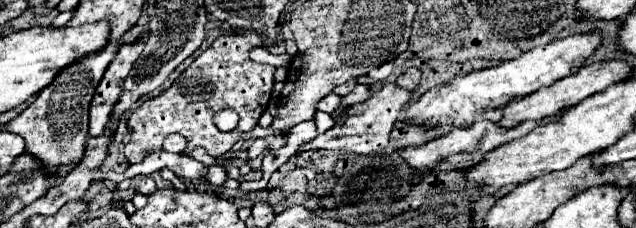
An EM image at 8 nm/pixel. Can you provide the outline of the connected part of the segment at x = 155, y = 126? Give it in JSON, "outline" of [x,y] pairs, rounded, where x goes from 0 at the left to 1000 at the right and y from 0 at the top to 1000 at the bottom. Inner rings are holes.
{"outline":[[[403,136],[343,162],[333,206],[327,206],[305,259],[305,276],[270,364],[264,399],[226,443],[201,522],[204,627],[198,627],[195,645],[198,697],[204,715],[220,715],[233,671],[252,662],[255,618],[267,583],[289,592],[296,610],[296,662],[314,636],[333,689],[358,671],[387,575],[406,548],[409,504],[421,469],[431,373],[434,294],[399,276],[393,259],[393,215],[399,206],[421,206],[418,171],[409,162]],[[358,469],[377,504],[377,539],[368,575],[349,583],[346,566],[340,566],[333,513],[340,487]]]}

